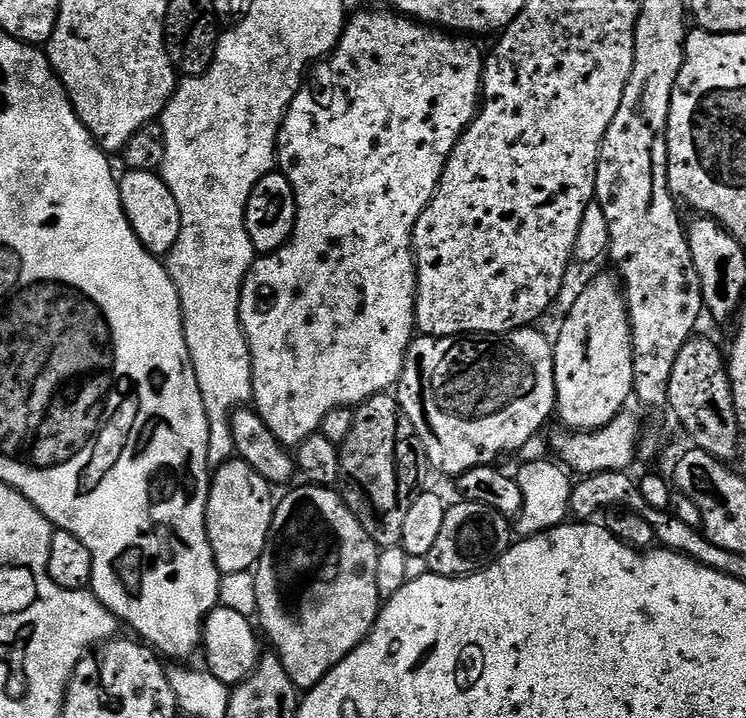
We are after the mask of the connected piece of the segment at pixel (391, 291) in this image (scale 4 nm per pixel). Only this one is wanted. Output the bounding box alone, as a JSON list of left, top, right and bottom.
[240,10,485,446]

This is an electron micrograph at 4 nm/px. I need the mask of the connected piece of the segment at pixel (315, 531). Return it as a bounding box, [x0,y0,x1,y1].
[254,486,382,690]

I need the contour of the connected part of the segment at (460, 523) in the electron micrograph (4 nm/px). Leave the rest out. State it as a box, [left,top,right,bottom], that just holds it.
[428,502,514,576]

